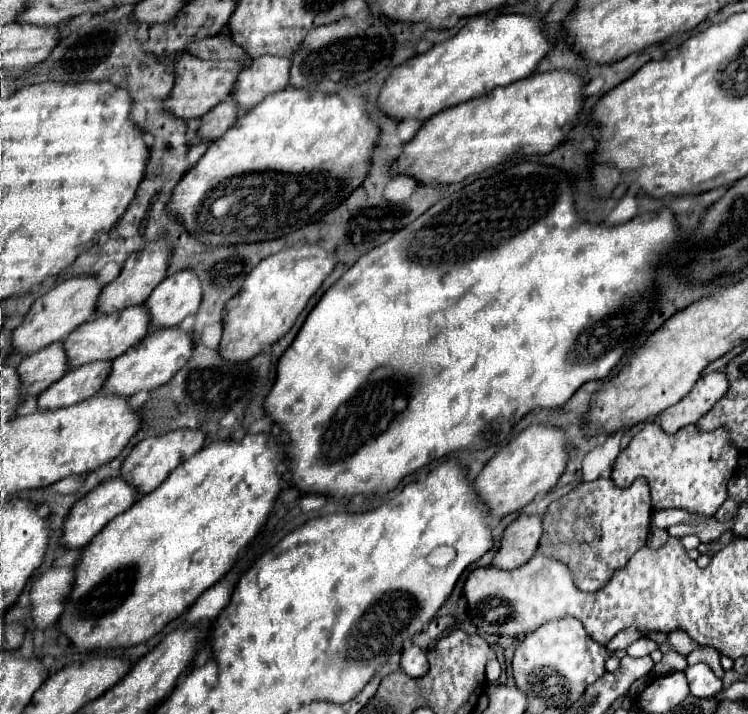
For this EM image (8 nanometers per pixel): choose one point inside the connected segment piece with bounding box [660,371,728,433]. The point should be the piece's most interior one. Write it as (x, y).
(712, 387)

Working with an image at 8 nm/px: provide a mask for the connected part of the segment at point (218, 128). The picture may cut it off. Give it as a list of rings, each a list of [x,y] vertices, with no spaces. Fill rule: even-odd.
[[[228,97],[220,105],[216,105],[214,111],[208,111],[202,117],[202,127],[198,133],[204,141],[218,139],[220,135],[224,135],[224,131],[228,131],[236,123],[238,117],[240,117],[240,107],[234,101],[234,97]]]

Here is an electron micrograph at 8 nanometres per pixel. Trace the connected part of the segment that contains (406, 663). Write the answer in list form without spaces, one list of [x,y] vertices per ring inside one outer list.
[[[406,645],[402,651],[400,667],[410,677],[424,677],[428,673],[428,657],[418,645]]]

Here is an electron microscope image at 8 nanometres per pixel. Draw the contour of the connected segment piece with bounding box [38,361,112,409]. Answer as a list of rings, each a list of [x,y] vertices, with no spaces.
[[[92,361],[68,371],[60,381],[38,395],[38,409],[76,405],[98,393],[112,371],[112,361]]]

